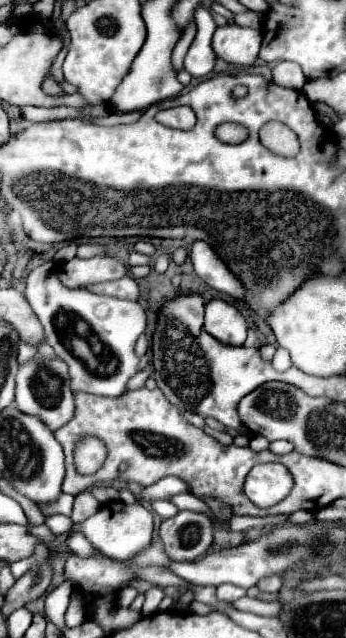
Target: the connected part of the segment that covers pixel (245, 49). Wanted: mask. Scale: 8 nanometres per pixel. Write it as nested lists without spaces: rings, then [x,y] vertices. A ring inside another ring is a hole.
[[[227,22],[225,26],[219,26],[215,30],[213,50],[219,58],[223,58],[229,64],[249,66],[257,60],[261,40],[263,40],[261,30],[237,26],[235,22]]]

